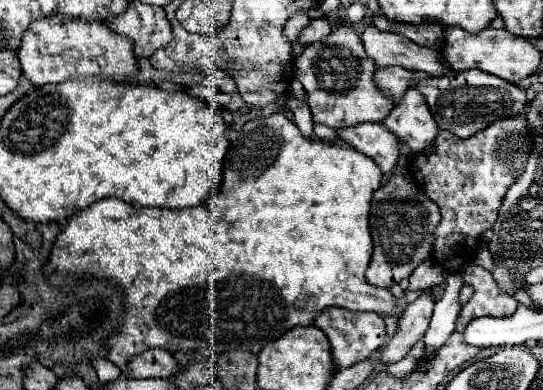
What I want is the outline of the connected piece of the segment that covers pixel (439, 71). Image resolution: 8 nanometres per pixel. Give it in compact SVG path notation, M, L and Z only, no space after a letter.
M366 25L360 37L364 41L366 55L372 57L378 67L400 65L404 69L424 71L430 75L444 75L450 71L438 49L416 45L398 33L380 31L374 25Z

